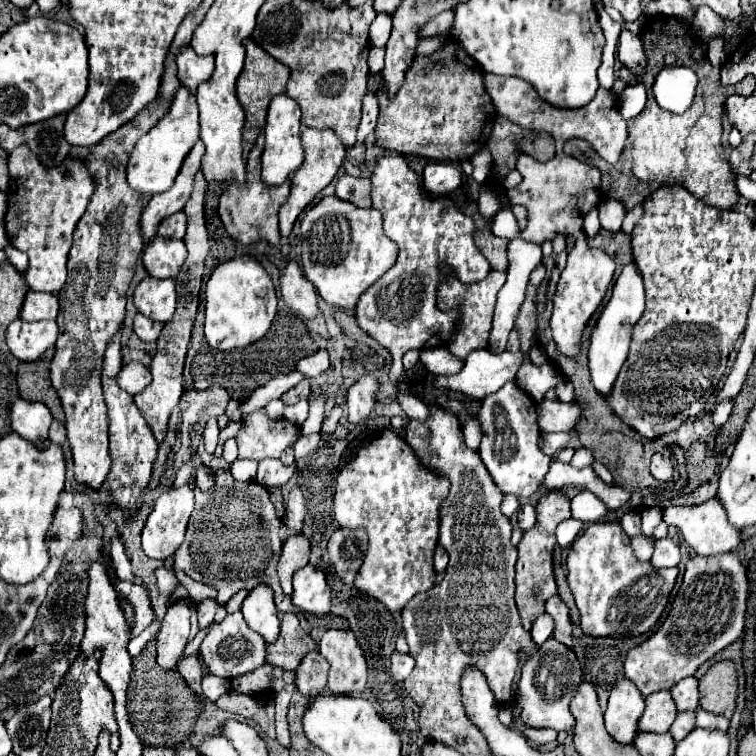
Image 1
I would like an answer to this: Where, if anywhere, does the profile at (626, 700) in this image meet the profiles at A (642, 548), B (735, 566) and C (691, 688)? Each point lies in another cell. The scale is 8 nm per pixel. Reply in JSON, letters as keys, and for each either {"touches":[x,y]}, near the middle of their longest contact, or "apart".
{"A":"apart","B":{"touches":[634,685]},"C":"apart"}

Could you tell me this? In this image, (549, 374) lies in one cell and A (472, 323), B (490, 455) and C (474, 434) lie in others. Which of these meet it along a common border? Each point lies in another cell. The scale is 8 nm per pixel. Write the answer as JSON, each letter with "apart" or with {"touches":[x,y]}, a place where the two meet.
{"A":"apart","B":{"touches":[525,391]},"C":"apart"}

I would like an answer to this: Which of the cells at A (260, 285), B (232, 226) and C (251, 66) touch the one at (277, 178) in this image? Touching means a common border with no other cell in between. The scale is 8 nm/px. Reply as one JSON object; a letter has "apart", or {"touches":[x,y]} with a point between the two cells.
{"A":"apart","B":{"touches":[260,168]},"C":{"touches":[267,110]}}

